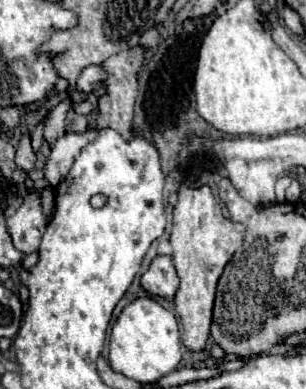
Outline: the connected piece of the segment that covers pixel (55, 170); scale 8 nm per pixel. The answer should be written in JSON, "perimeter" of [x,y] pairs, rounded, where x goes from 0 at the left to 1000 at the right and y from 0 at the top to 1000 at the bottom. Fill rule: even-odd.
{"perimeter":[[[284,329],[278,339],[219,339],[206,344],[180,380],[160,396],[154,411],[154,432],[147,432],[147,458],[160,463],[160,473],[193,473],[232,437],[245,406],[258,401],[258,391],[317,355],[330,334],[324,329]]]}

